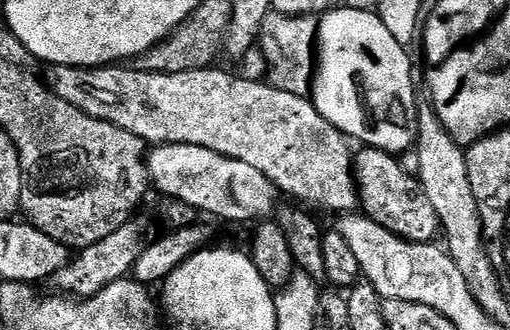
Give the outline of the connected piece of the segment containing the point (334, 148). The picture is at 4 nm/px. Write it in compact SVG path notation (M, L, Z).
M60 64L48 72L51 73L46 73L45 79L51 91L69 102L69 106L77 106L77 110L113 126L121 126L121 130L137 134L137 138L148 145L184 144L217 150L217 154L237 158L237 162L246 162L261 170L261 174L265 174L265 178L269 178L269 182L273 182L284 197L303 206L316 204L334 214L351 214L360 207L353 148L350 148L352 145L348 137L337 131L315 109L314 103L307 96L286 93L285 90L272 87L270 83L249 80L235 72L222 72L219 66L185 74L153 74L141 72L135 66L74 68L71 64Z

